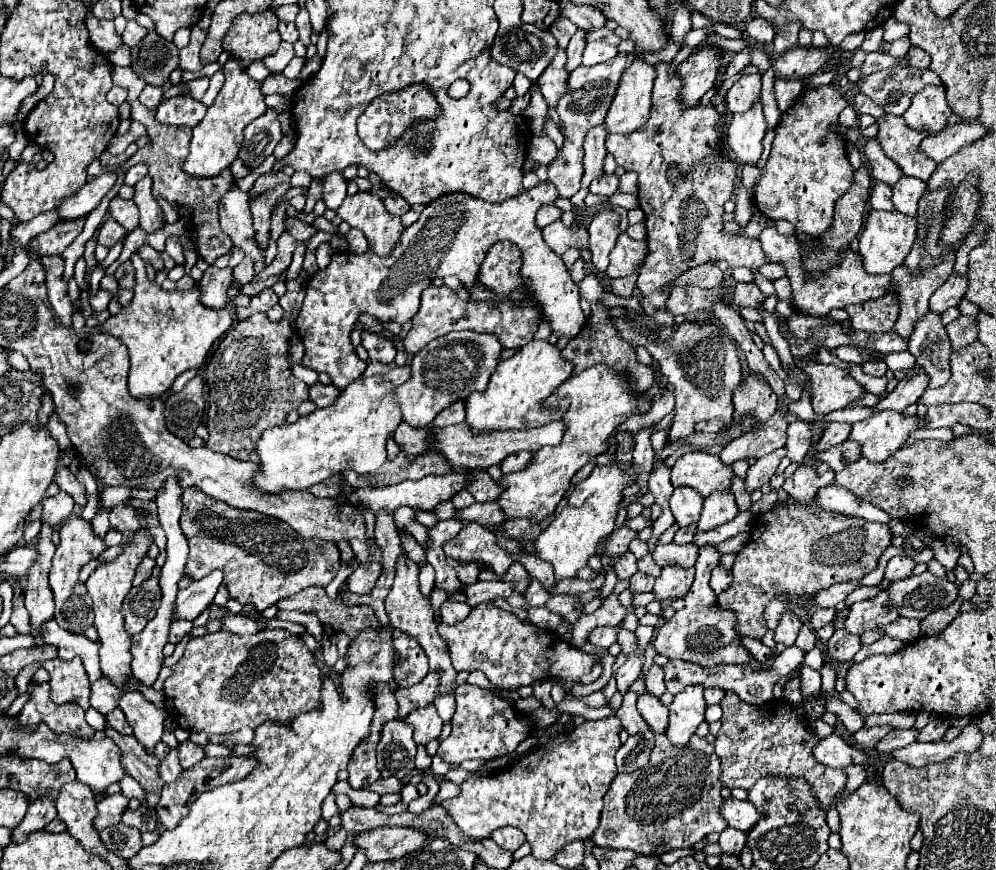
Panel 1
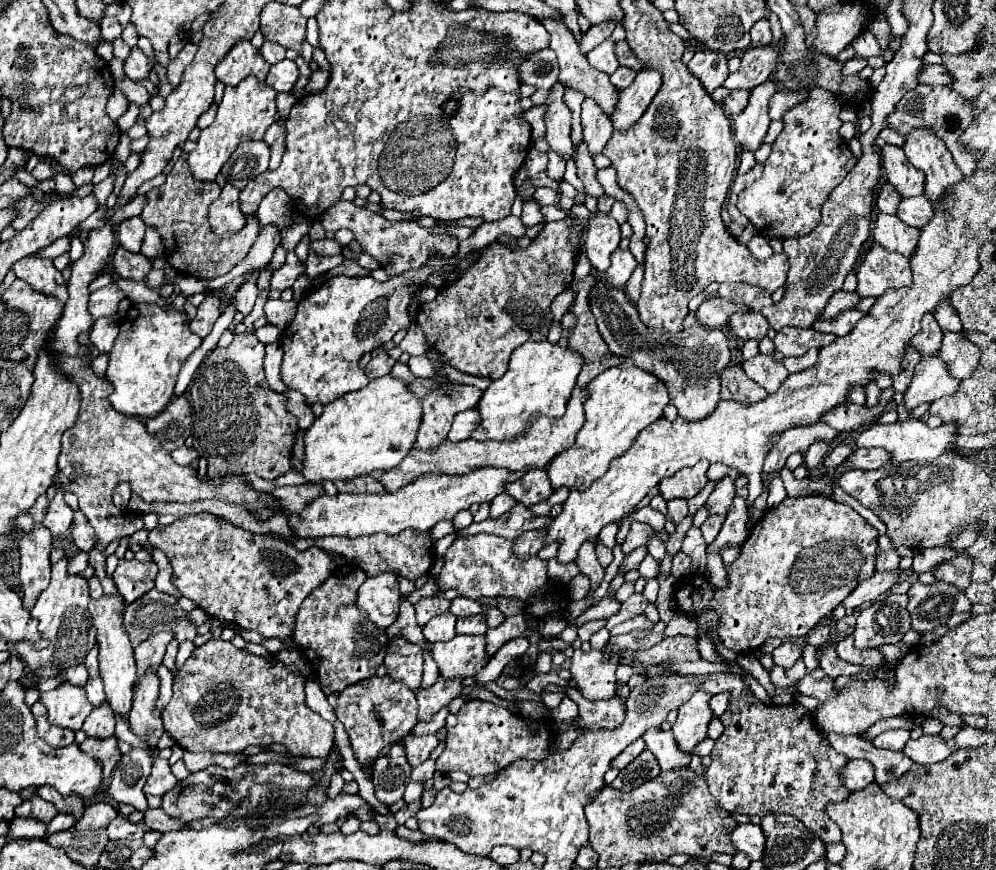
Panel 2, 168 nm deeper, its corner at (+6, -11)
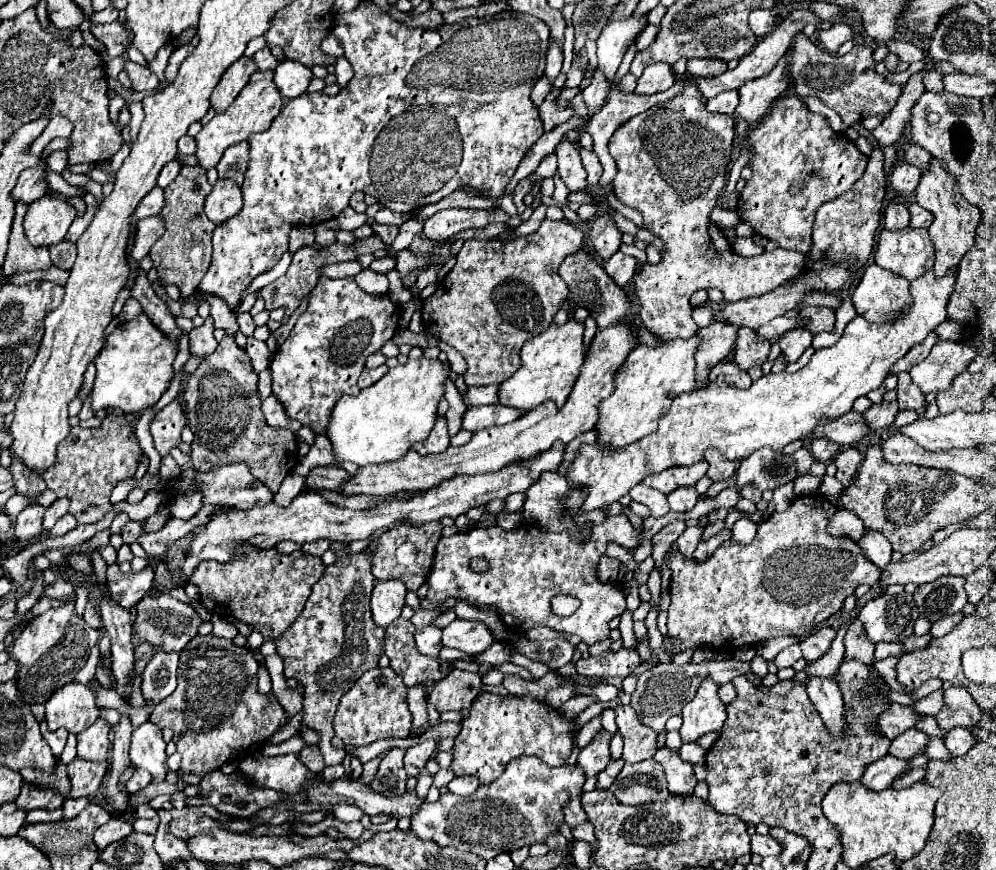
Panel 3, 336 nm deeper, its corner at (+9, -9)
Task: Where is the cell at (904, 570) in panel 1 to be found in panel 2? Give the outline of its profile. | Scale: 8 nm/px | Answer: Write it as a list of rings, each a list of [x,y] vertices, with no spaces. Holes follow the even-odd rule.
[[[879,550],[877,552],[877,570],[879,572],[889,572],[899,568],[901,556],[895,550]]]

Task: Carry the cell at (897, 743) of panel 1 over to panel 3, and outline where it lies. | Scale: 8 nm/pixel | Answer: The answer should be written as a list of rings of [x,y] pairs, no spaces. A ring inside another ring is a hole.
[[[952,728],[944,734],[944,746],[952,756],[964,756],[974,742],[976,740],[968,728]]]

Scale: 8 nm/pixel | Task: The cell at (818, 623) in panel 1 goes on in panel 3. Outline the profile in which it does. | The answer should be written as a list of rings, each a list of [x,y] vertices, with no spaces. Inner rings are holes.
[[[820,628],[816,630],[814,634],[806,636],[802,642],[800,642],[800,648],[802,648],[802,656],[808,660],[808,662],[814,662],[818,660],[828,648],[830,648],[830,642],[834,640],[836,636],[836,630],[834,628]]]

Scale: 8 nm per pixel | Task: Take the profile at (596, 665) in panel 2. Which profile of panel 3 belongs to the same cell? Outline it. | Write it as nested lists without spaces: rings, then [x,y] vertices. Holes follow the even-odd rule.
[[[616,706],[618,730],[624,736],[624,760],[626,762],[640,762],[652,758],[656,752],[656,734],[640,724],[636,712],[630,706]]]

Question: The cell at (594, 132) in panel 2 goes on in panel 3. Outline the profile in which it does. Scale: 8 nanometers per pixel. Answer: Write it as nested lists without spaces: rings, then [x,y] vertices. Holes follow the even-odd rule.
[[[596,70],[590,86],[584,88],[584,92],[582,92],[586,108],[590,114],[600,110],[600,106],[604,104],[604,98],[606,98],[606,90],[608,90],[608,80],[604,78],[604,74],[600,70]]]

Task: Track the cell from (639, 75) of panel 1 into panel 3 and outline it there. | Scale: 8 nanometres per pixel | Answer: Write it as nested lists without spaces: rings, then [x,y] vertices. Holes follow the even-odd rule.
[[[656,62],[656,64],[650,64],[642,72],[642,76],[638,78],[638,86],[636,86],[634,94],[646,94],[646,96],[658,94],[658,92],[668,90],[672,84],[674,84],[674,74],[672,74],[670,64]]]

